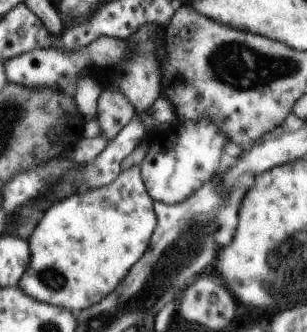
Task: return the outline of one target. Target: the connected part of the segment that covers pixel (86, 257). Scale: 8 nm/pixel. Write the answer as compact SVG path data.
M140 166L121 171L107 187L56 201L28 239L30 262L18 286L37 301L74 313L99 304L147 251L157 225L153 201Z

